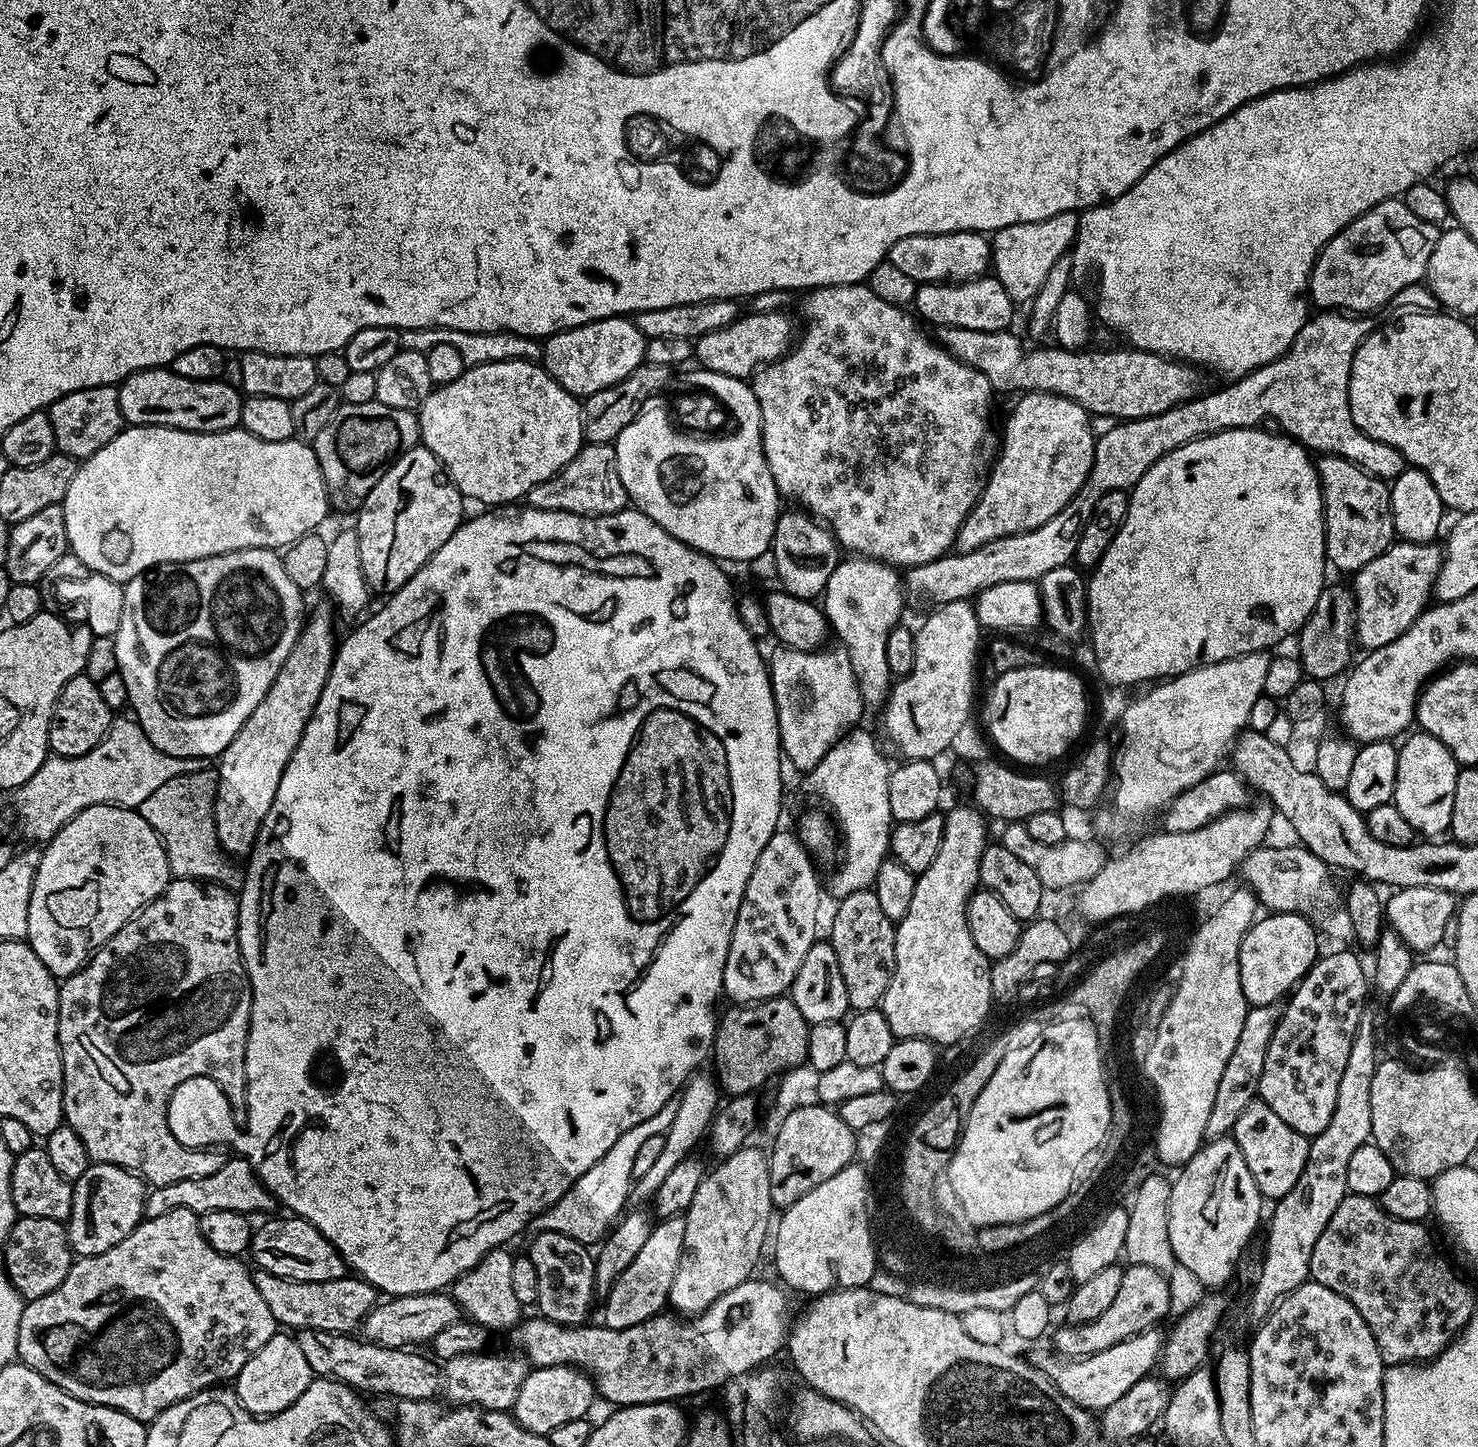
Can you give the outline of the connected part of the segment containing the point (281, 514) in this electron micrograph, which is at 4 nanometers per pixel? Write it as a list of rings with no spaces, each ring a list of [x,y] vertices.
[[[128,426],[119,432],[98,454],[83,461],[74,474],[74,482],[70,482],[70,490],[66,490],[63,500],[66,514],[66,534],[70,551],[82,558],[89,572],[106,574],[110,578],[127,582],[138,574],[149,572],[159,564],[181,564],[187,560],[197,560],[207,556],[217,556],[227,552],[237,552],[243,548],[270,548],[283,550],[288,545],[298,542],[298,538],[315,533],[316,528],[330,513],[328,491],[322,478],[322,470],[318,466],[315,447],[300,438],[283,440],[282,442],[266,442],[262,438],[252,436],[243,430],[227,432],[187,432],[177,428],[162,426]]]

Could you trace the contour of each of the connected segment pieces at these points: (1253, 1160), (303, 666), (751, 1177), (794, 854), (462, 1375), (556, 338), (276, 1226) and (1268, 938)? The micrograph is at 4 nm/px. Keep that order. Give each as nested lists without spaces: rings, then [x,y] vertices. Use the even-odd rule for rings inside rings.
[[[1259,1098],[1252,1100],[1250,1106],[1242,1110],[1230,1136],[1236,1141],[1238,1150],[1242,1150],[1246,1170],[1250,1170],[1250,1178],[1254,1178],[1254,1186],[1258,1186],[1265,1201],[1275,1202],[1290,1194],[1294,1182],[1298,1182],[1302,1169],[1306,1167],[1309,1137],[1286,1126],[1286,1122],[1282,1122],[1282,1118],[1278,1118],[1278,1114],[1274,1114],[1274,1110],[1270,1110],[1270,1106],[1266,1106],[1266,1102]]]
[[[320,604],[313,612],[311,609],[307,613],[298,642],[294,650],[290,650],[290,658],[286,658],[282,670],[278,670],[278,678],[274,678],[270,690],[266,690],[266,698],[262,698],[262,702],[254,706],[254,714],[246,718],[242,730],[234,734],[234,742],[230,742],[230,746],[226,746],[226,750],[218,757],[220,764],[218,764],[219,776],[213,818],[216,823],[217,842],[232,858],[247,857],[255,846],[258,830],[266,814],[270,814],[270,806],[274,806],[274,794],[278,794],[278,782],[282,782],[282,774],[306,730],[306,722],[312,717],[314,706],[318,706],[322,686],[326,686],[326,678],[336,657],[338,635],[336,636],[336,628],[332,625],[333,609],[325,604]]]
[[[752,1147],[739,1148],[731,1156],[723,1157],[717,1163],[720,1165],[705,1175],[702,1186],[698,1186],[698,1194],[694,1194],[694,1202],[690,1202],[688,1211],[683,1215],[686,1222],[686,1242],[682,1246],[678,1270],[674,1270],[674,1283],[670,1285],[668,1304],[676,1307],[673,1309],[685,1317],[700,1315],[714,1302],[718,1302],[718,1298],[722,1298],[726,1290],[734,1290],[734,1286],[742,1286],[742,1282],[749,1280],[760,1260],[764,1239],[767,1236],[769,1239],[774,1205],[770,1198],[768,1156]]]
[[[777,830],[770,842],[762,846],[762,854],[758,854],[758,862],[754,862],[750,882],[746,882],[744,897],[738,906],[738,918],[734,922],[730,938],[730,950],[726,954],[722,992],[737,1005],[754,1004],[757,1000],[785,995],[802,966],[802,958],[806,958],[810,946],[817,943],[816,923],[820,920],[822,880],[816,877],[815,866],[817,867],[813,857],[808,855],[799,835],[792,833],[791,836],[784,830]]]
[[[485,1350],[466,1354],[458,1358],[443,1361],[444,1374],[443,1395],[449,1396],[456,1406],[475,1406],[489,1408],[499,1412],[508,1412],[518,1398],[518,1390],[522,1390],[522,1382],[528,1377],[530,1365],[523,1355],[511,1356],[508,1352],[492,1352]]]
[[[611,316],[605,320],[595,320],[577,328],[567,328],[564,332],[555,332],[543,341],[544,359],[542,366],[554,377],[571,396],[586,398],[614,382],[622,382],[639,364],[645,363],[644,346],[646,337],[638,330],[635,319],[628,316]]]
[[[291,1214],[284,1216],[268,1220],[261,1228],[257,1227],[253,1231],[250,1257],[253,1260],[251,1263],[259,1271],[294,1282],[330,1282],[349,1275],[350,1269],[336,1247],[309,1220]]]
[[[1272,912],[1264,915],[1248,927],[1248,933],[1242,938],[1242,946],[1238,950],[1242,994],[1253,1008],[1283,1001],[1318,959],[1318,930],[1305,916],[1299,912]]]

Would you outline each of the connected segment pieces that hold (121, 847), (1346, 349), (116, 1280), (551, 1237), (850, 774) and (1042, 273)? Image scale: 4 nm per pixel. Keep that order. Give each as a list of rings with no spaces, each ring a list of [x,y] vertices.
[[[116,804],[90,806],[70,818],[56,837],[43,845],[30,894],[26,942],[34,954],[42,958],[42,966],[46,966],[52,976],[70,977],[141,908],[163,894],[169,879],[163,842],[137,809],[119,808]]]
[[[1343,310],[1317,311],[1302,326],[1298,338],[1294,338],[1288,351],[1283,352],[1272,364],[1248,372],[1235,382],[1225,383],[1228,384],[1225,388],[1216,388],[1205,396],[1197,394],[1162,414],[1147,416],[1141,420],[1113,423],[1113,428],[1106,429],[1104,433],[1101,431],[1096,437],[1094,462],[1090,466],[1090,474],[1086,482],[1082,482],[1078,494],[1074,494],[1074,498],[1070,498],[1070,502],[1066,502],[1066,506],[1062,506],[1062,510],[1058,510],[1058,514],[1054,514],[1050,522],[1042,522],[1042,526],[1029,532],[1010,534],[1006,538],[994,538],[994,542],[986,542],[986,546],[978,546],[978,550],[969,552],[953,550],[947,556],[938,557],[934,562],[913,564],[902,576],[905,593],[911,599],[913,596],[914,599],[928,604],[927,606],[939,606],[955,600],[972,600],[979,596],[982,590],[990,586],[998,586],[998,582],[1026,582],[1027,580],[1039,582],[1043,576],[1050,574],[1050,570],[1058,570],[1058,566],[1069,566],[1075,561],[1078,538],[1086,522],[1090,522],[1090,514],[1094,506],[1098,506],[1098,498],[1102,498],[1102,494],[1110,494],[1110,490],[1131,490],[1142,478],[1142,474],[1146,474],[1146,470],[1154,466],[1154,462],[1178,450],[1178,446],[1186,446],[1186,442],[1194,442],[1203,436],[1213,436],[1216,432],[1254,428],[1263,425],[1265,423],[1263,420],[1273,420],[1277,424],[1275,427],[1281,433],[1291,436],[1313,453],[1341,456],[1354,462],[1371,476],[1378,477],[1379,480],[1385,482],[1397,480],[1406,467],[1403,454],[1394,450],[1394,446],[1386,442],[1378,442],[1362,430],[1358,430],[1350,414],[1348,401],[1350,370],[1358,346],[1373,330],[1373,321],[1368,320],[1371,319],[1367,315],[1349,314]]]
[[[175,1208],[158,1218],[145,1218],[136,1229],[126,1234],[126,1238],[122,1238],[122,1242],[118,1242],[118,1246],[110,1246],[110,1250],[102,1254],[79,1257],[73,1263],[70,1274],[66,1274],[62,1286],[58,1286],[58,1290],[42,1294],[42,1298],[25,1303],[22,1322],[18,1326],[16,1354],[19,1363],[33,1368],[55,1388],[60,1388],[82,1402],[118,1408],[122,1414],[130,1414],[130,1418],[151,1422],[171,1404],[188,1400],[207,1388],[235,1381],[242,1366],[246,1366],[246,1362],[250,1362],[250,1358],[254,1358],[254,1354],[258,1354],[258,1350],[262,1350],[262,1346],[266,1346],[266,1342],[270,1342],[270,1338],[276,1335],[278,1325],[274,1314],[270,1314],[270,1306],[266,1306],[262,1294],[258,1294],[258,1286],[254,1286],[253,1269],[247,1263],[244,1265],[244,1262],[238,1256],[223,1256],[221,1252],[214,1250],[214,1246],[210,1246],[210,1242],[206,1242],[206,1238],[202,1238],[200,1218],[195,1212]]]
[[[557,1232],[535,1233],[532,1245],[526,1248],[530,1262],[538,1273],[538,1298],[535,1307],[539,1315],[550,1322],[580,1326],[592,1312],[596,1295],[596,1261],[593,1253],[574,1238]]]
[[[857,726],[832,746],[812,771],[803,775],[801,790],[830,804],[829,809],[834,813],[840,831],[840,862],[826,880],[827,895],[829,892],[834,900],[871,887],[876,881],[879,867],[888,858],[894,822],[890,814],[891,769],[873,736],[863,726]]]
[[[1063,211],[1053,218],[1039,220],[1038,222],[1014,223],[993,233],[992,245],[992,268],[997,280],[1006,287],[1013,303],[1029,303],[1036,296],[1050,269],[1058,258],[1065,255],[1068,249],[1075,243],[1079,228],[1079,213]]]

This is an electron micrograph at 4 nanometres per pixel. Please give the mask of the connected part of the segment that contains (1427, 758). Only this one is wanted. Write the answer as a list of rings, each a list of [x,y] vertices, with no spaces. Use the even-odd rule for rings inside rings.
[[[1413,731],[1408,741],[1398,748],[1398,778],[1394,782],[1392,803],[1410,822],[1413,833],[1424,838],[1440,838],[1448,832],[1450,810],[1454,806],[1454,782],[1458,765],[1456,759],[1428,732]],[[1413,735],[1413,736],[1412,736]],[[1412,736],[1412,737],[1411,737]]]

